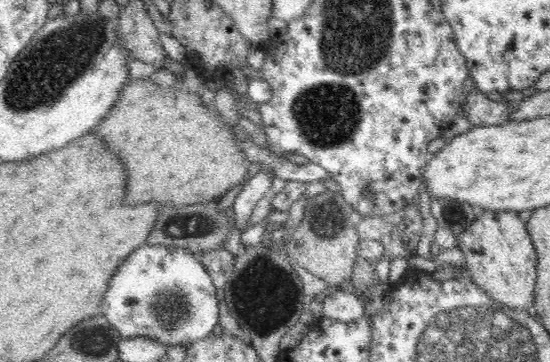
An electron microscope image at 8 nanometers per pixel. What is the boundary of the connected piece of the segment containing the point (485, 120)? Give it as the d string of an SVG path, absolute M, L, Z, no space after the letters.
M477 86L473 87L471 96L465 99L462 111L473 126L499 125L510 121L510 111L503 102L489 100L483 93L477 92Z

